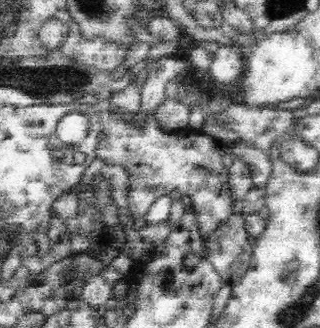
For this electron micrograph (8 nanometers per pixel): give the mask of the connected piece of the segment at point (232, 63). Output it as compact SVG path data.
M220 46L212 54L211 62L205 71L213 82L229 84L242 76L242 56L235 47Z

